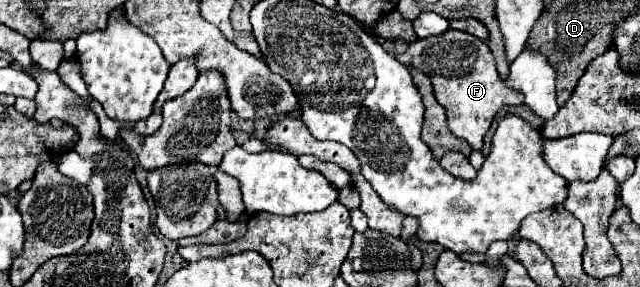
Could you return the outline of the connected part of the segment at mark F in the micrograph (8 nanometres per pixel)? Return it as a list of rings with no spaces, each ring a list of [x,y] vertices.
[[[449,29],[447,33],[437,37],[417,39],[397,59],[401,63],[413,65],[431,79],[435,97],[447,111],[451,133],[465,139],[473,149],[482,149],[483,137],[501,107],[523,103],[523,97],[515,91],[511,93],[511,89],[507,89],[505,81],[499,77],[487,43],[469,33]]]

